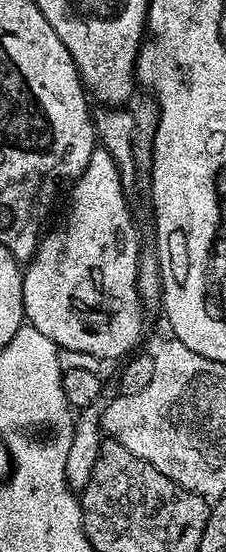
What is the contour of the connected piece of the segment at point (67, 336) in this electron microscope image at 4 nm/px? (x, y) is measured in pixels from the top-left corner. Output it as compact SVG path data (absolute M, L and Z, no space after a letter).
M101 148L94 149L92 160L88 160L88 168L84 168L82 175L74 180L69 190L70 207L66 210L66 219L51 234L46 232L41 235L38 251L35 252L29 262L25 263L22 275L22 312L25 321L29 325L40 328L40 332L44 332L44 336L48 336L48 340L52 340L63 350L74 349L76 352L94 354L95 357L101 360L122 357L122 359L125 359L139 349L138 341L142 338L142 310L144 310L144 303L137 290L137 266L140 255L138 230L134 227L133 220L130 219L130 208L126 204L128 190L127 187L122 185L122 173L118 170L116 160L108 151Z

